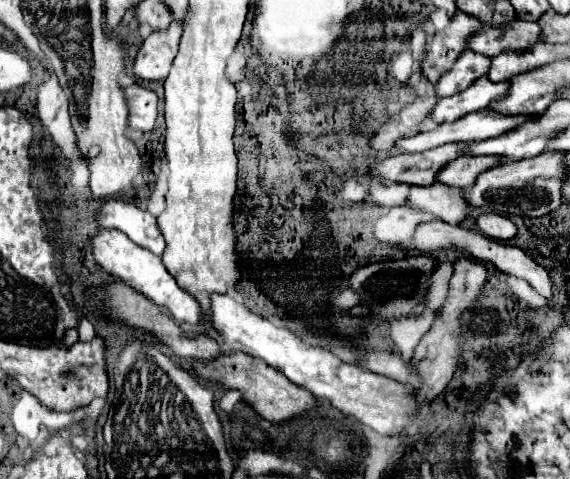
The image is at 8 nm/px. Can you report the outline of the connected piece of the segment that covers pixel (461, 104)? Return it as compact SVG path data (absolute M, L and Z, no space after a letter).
M481 76L467 90L455 94L455 96L449 96L449 98L441 98L439 104L435 106L435 110L431 112L431 118L437 124L443 124L443 122L459 120L461 116L465 116L469 112L485 110L507 94L507 90L509 90L507 84L509 82L491 82L487 76Z

